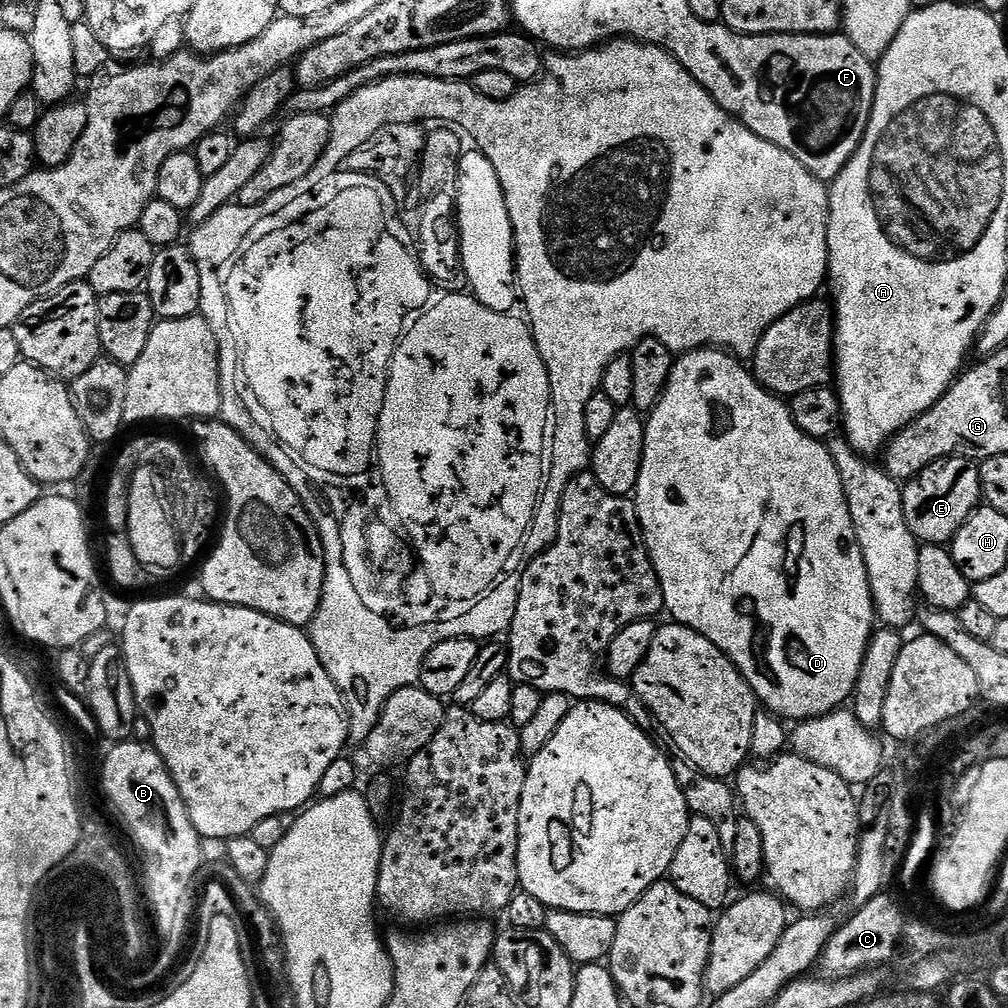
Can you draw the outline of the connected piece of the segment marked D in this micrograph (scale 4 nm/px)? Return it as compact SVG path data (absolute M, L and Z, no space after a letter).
M709 346L683 353L673 363L666 390L646 420L644 457L634 503L636 517L640 519L640 528L644 532L644 545L648 548L656 577L662 586L664 612L672 615L669 617L675 623L685 624L690 630L702 634L702 638L714 642L714 646L718 646L718 650L734 662L742 678L746 678L754 690L757 701L767 711L788 722L801 722L834 712L851 701L852 693L856 691L858 670L862 670L862 658L872 641L878 617L866 574L866 562L846 506L842 478L838 478L827 443L810 438L810 434L802 431L794 422L791 407L781 397L765 390L743 359L727 350Z

